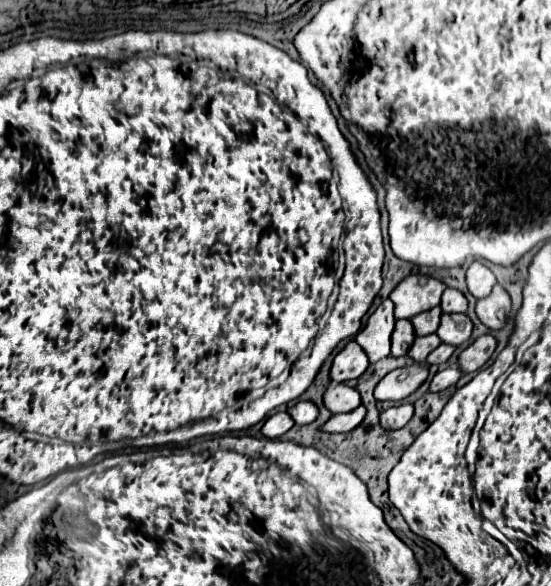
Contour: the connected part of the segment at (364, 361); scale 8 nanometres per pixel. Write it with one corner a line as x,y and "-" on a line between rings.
352,340
344,346
342,352
336,354
334,362
332,362
332,370
330,370
330,378
334,382
346,382
352,378
358,378
366,368
368,368
368,356
364,354
364,350

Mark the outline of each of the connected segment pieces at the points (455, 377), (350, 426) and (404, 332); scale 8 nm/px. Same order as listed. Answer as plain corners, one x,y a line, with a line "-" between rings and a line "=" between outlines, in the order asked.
446,368
434,376
434,382
430,382
430,392
442,392
448,386
454,386
462,378
460,368
=
358,406
352,412
344,412
344,414
332,414
332,418
322,426
324,432
350,432
354,430
362,420
366,418
366,408
=
398,320
396,328
392,332
392,356
404,356
408,350
408,346
412,346
416,334
414,334
414,326
410,320

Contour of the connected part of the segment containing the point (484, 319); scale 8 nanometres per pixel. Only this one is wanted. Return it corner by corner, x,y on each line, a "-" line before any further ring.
496,284
494,290
492,290
492,294
488,298
478,300
478,304
476,304
476,316
490,330
500,330
500,328
506,326
510,308
512,308
512,302
510,302
508,292
502,286

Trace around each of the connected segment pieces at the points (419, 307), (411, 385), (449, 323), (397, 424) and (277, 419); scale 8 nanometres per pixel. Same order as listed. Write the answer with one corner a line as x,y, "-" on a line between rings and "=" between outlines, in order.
424,274
406,276
390,294
396,306
396,318
414,318
420,312
426,312
440,304
440,296
446,290
442,280
=
412,364
412,366
392,370
378,382
374,390
374,398
376,400
404,400
412,392
416,392
426,382
426,378
428,378
426,364
=
442,314
440,328
436,330
438,338
446,344
460,346
470,340
472,320
466,314
=
402,404
402,406
392,406
380,414
380,424
384,430
400,430
410,422
414,414
412,404
=
276,412
276,414
272,414
272,416
264,422
262,434
264,434
266,438
280,438
280,436
286,434
292,426
294,426
294,420
292,420
292,416
290,416
288,412

